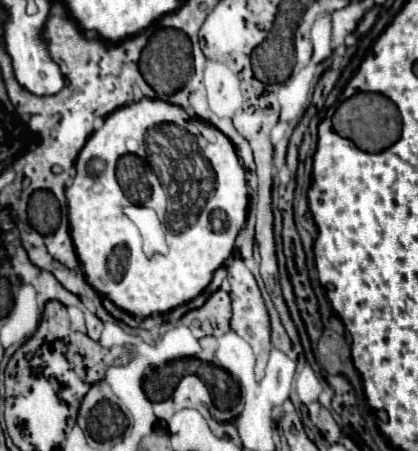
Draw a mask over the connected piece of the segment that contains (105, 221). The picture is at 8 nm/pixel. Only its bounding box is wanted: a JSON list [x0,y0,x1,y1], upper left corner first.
[66,97,248,317]

